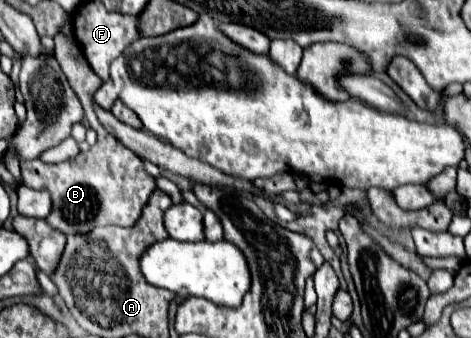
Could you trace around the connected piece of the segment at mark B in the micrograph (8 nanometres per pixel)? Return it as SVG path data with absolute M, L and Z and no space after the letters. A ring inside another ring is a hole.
M88 106L84 110L86 110L86 120L88 120L90 128L94 128L98 132L98 142L88 152L80 152L74 160L60 162L60 164L44 164L42 160L20 162L24 186L34 188L34 190L46 190L52 196L52 210L46 216L46 222L64 234L90 234L96 226L110 226L110 224L132 226L140 218L140 212L142 212L144 204L148 202L148 196L156 188L154 178L144 170L140 158L130 148L120 144L118 138L114 138L98 122L92 106Z

